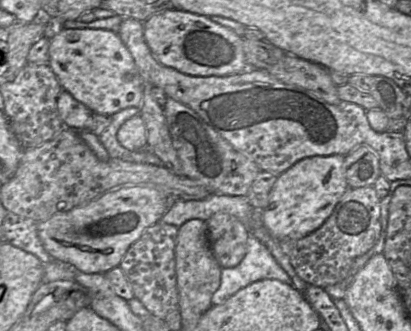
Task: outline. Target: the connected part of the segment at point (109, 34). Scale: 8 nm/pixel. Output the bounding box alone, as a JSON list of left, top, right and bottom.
[48,28,143,116]

